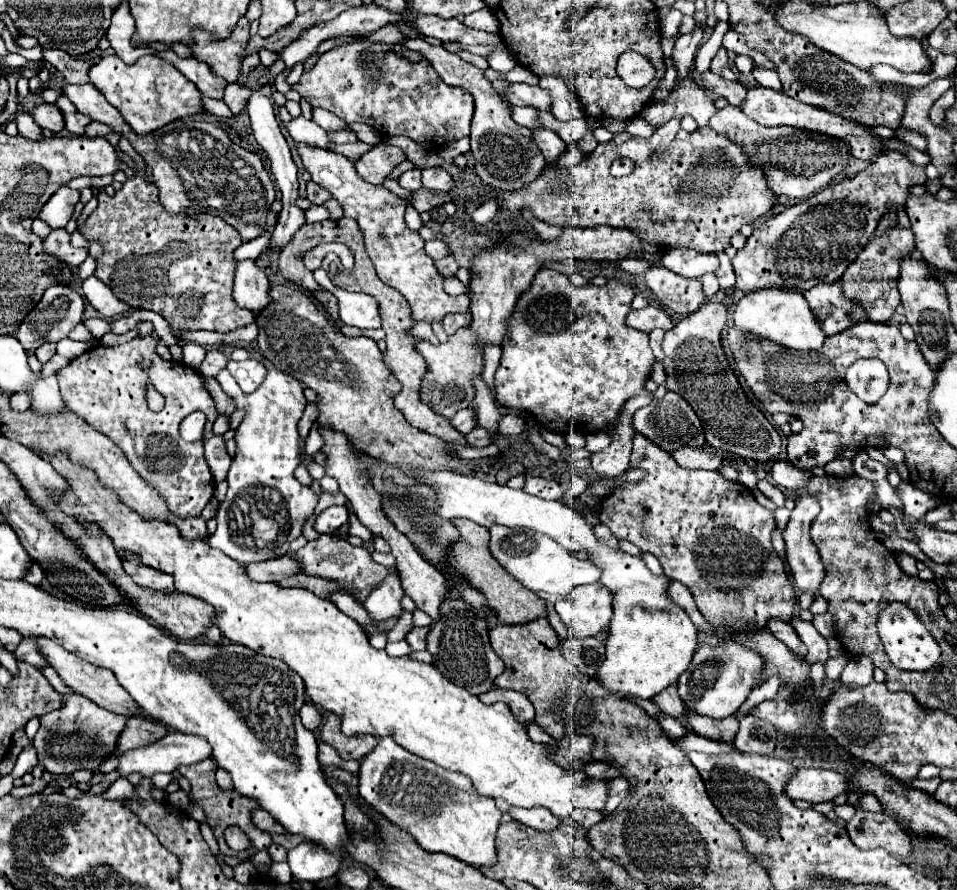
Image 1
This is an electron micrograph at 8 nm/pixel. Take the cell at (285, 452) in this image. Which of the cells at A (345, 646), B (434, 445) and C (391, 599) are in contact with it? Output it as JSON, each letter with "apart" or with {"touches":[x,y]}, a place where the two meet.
{"A":{"touches":[223,552]},"B":{"touches":[290,375]},"C":"apart"}

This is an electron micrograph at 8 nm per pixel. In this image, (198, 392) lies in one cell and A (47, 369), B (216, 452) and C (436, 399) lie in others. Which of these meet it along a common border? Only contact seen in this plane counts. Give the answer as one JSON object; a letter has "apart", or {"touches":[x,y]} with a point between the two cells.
{"A":{"touches":[61,367]},"B":{"touches":[204,457]},"C":"apart"}

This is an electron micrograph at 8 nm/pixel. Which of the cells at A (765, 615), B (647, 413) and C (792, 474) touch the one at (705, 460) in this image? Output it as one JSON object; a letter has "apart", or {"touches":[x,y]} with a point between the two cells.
{"A":{"touches":[689,467]},"B":{"touches":[688,447]},"C":"apart"}

